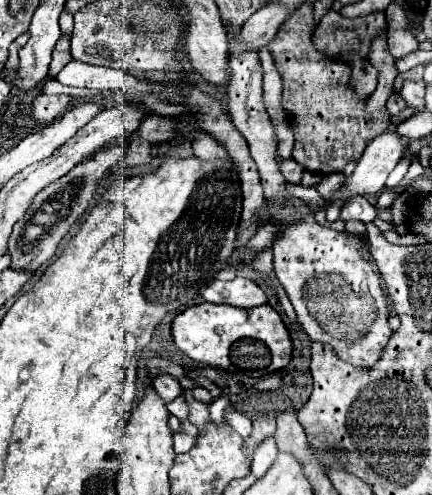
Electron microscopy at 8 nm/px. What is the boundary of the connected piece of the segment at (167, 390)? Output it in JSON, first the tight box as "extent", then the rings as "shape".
{"extent":[153,374,181,404],"shape":[[[171,374],[153,376],[153,386],[157,388],[157,392],[165,400],[165,404],[169,404],[173,398],[177,398],[181,394],[181,386],[179,386],[177,378],[173,378]]]}

